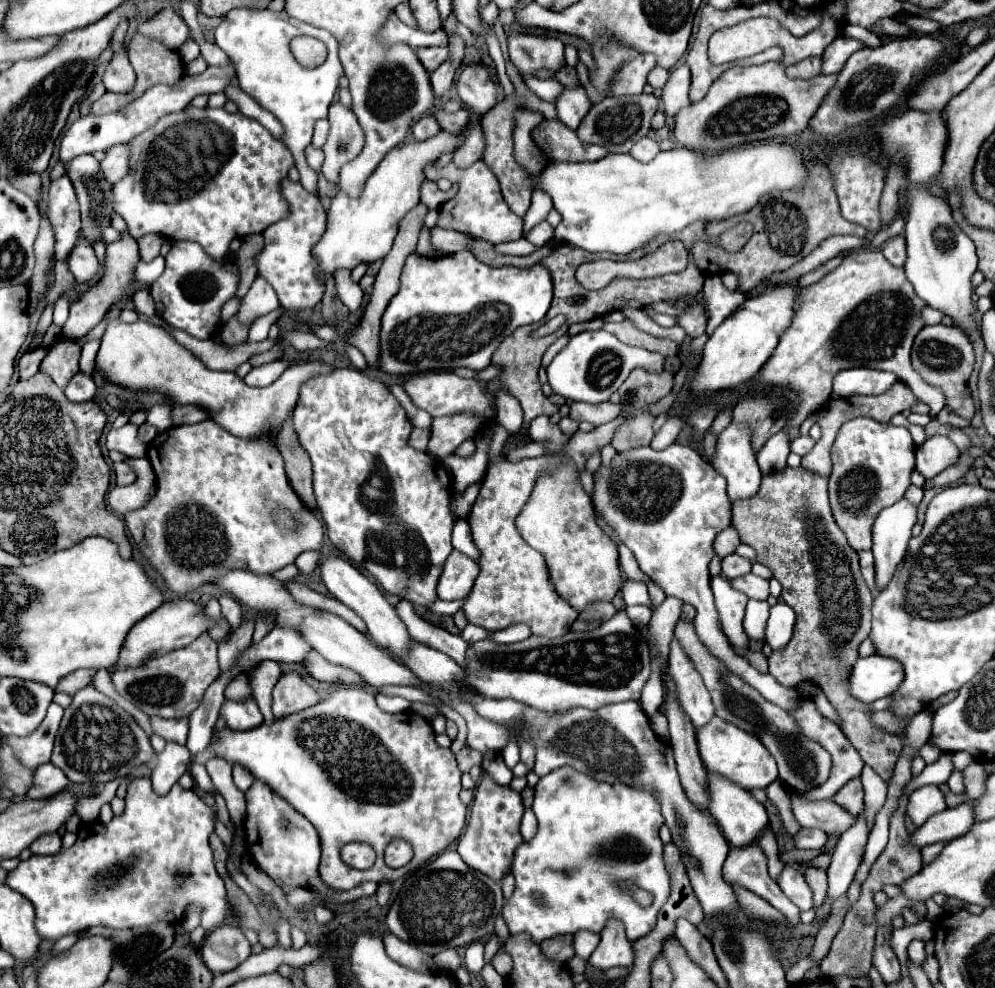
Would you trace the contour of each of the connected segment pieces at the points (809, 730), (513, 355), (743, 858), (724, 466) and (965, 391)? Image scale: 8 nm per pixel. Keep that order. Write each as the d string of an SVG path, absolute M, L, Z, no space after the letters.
M806 698L798 708L790 710L790 714L792 714L792 718L796 720L796 724L798 724L800 732L802 732L808 740L814 740L814 742L818 742L820 746L824 746L824 748L830 752L830 756L832 756L832 770L830 770L830 778L828 778L822 786L814 788L814 790L810 790L810 792L804 792L804 798L808 798L808 800L824 800L824 798L832 798L832 796L834 796L834 794L836 794L836 792L838 792L838 790L840 790L848 780L852 780L852 778L860 776L862 766L864 766L864 760L860 758L860 754L856 752L856 748L848 742L848 738L842 734L840 726L838 726L838 724L834 724L832 720L824 718L824 716L816 710L814 700Z
M520 326L512 336L508 336L508 338L500 344L498 352L496 352L494 358L492 358L492 364L502 366L504 372L502 372L496 380L490 380L490 382L488 382L488 390L490 390L490 392L496 392L496 386L502 384L504 388L508 388L508 392L512 392L512 396L516 396L516 398L520 400L522 410L524 410L524 426L522 426L520 442L518 442L520 446L524 446L524 444L530 442L530 438L528 438L528 426L530 426L530 422L532 422L536 416L542 416L542 414L550 416L550 414L558 412L558 406L556 406L548 396L542 394L542 384L540 384L540 380L538 380L538 370L540 370L540 360L542 360L544 352L548 350L548 346L562 336L562 328L556 330L556 332L550 334L550 336L544 336L544 338L532 338L532 336L530 336L532 330L536 330L536 326Z
M750 844L744 848L730 848L730 854L724 862L724 878L730 884L740 884L760 898L768 900L774 908L784 912L792 926L800 924L798 908L780 892L780 886L768 876L766 856L758 844Z
M730 422L730 426L720 432L712 466L726 478L732 502L758 492L762 472L756 462L748 424Z
M924 326L914 340L912 346L912 366L922 376L922 380L930 386L936 386L946 396L946 406L956 412L960 418L972 418L976 414L976 404L972 400L968 378L974 370L974 350L964 336L964 332L956 326Z

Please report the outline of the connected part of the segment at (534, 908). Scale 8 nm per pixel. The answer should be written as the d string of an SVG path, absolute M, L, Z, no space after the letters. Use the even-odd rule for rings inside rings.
M564 766L538 780L534 786L532 810L538 818L538 830L532 840L522 842L514 852L512 874L516 878L516 888L504 906L504 920L510 928L510 934L528 932L536 942L542 942L546 938L576 934L580 930L602 932L608 920L614 918L624 924L628 940L634 942L646 936L656 926L656 916L670 892L670 880L662 860L664 844L658 836L664 818L652 792L640 792L638 788L626 786L622 782L604 784ZM632 844L638 844L638 862L634 858L622 860L622 852ZM622 882L634 882L634 886L650 892L654 902L648 908L638 906L638 902L620 888Z

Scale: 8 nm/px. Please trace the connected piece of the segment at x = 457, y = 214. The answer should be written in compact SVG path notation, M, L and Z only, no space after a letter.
M478 160L476 164L472 164L466 170L456 168L454 164L448 164L446 168L436 168L436 166L428 166L426 170L426 178L428 180L438 180L438 178L448 178L454 184L458 184L458 194L454 196L454 200L448 200L446 204L440 206L440 216L436 226L438 228L446 228L446 230L458 230L464 234L470 234L474 238L486 240L490 244L500 244L500 242L510 242L510 240L518 240L522 238L522 218L516 216L510 206L506 204L502 192L500 192L500 184L498 178L494 176L494 172L482 162Z

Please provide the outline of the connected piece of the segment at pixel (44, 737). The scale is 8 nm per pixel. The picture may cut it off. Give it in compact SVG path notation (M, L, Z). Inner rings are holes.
M52 702L48 706L48 714L46 714L44 722L36 728L36 732L32 732L32 736L26 736L26 738L18 738L18 736L8 738L6 736L4 740L14 748L18 760L34 770L40 764L50 762L54 736L58 732L60 720L62 720L62 708Z

